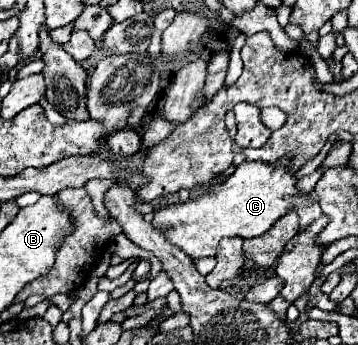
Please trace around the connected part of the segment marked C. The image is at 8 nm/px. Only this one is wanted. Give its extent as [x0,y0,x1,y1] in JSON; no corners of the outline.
[154,153,318,259]

